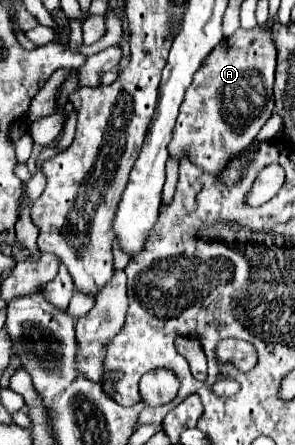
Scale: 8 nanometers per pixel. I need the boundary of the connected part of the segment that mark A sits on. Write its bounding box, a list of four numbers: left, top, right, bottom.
[168,29,276,173]

